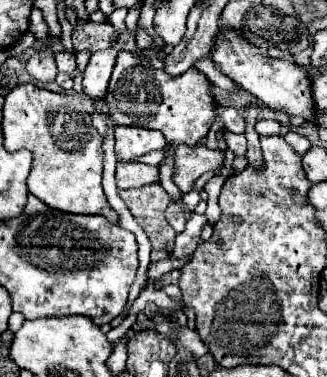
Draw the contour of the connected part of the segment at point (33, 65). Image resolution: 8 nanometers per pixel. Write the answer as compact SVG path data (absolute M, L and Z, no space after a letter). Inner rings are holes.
M36 48L36 54L26 64L28 72L40 80L40 82L52 82L58 74L58 68L54 64L54 50L52 48Z

